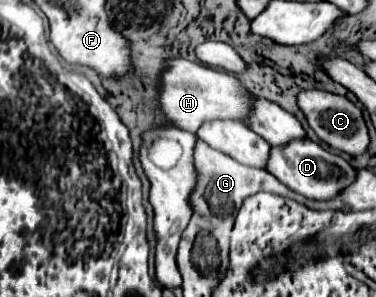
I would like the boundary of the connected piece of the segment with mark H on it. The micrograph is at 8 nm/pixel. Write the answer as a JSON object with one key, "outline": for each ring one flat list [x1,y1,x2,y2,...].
{"outline":[[173,58,163,74,161,106,167,120,181,130,197,132,197,128,209,120,245,120,253,112,253,102,255,96,239,82,237,76,189,62,185,58]]}

